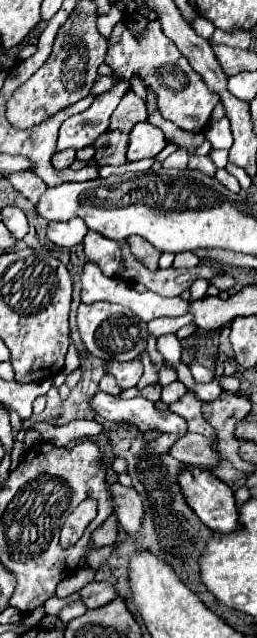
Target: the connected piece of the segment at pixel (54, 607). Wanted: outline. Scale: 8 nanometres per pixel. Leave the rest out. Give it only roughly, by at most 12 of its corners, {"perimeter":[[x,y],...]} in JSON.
{"perimeter":[[78,593],[67,598],[56,595],[44,603],[45,613],[57,615],[65,606],[80,600]]}

